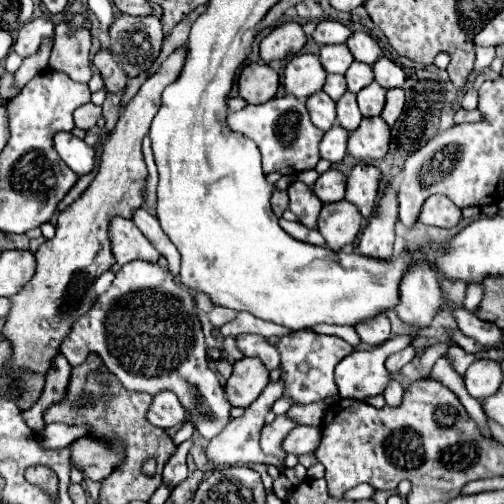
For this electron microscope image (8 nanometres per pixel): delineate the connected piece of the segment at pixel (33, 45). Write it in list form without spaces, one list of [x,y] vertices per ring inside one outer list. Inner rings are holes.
[[[42,16],[42,18],[30,20],[18,30],[18,38],[14,42],[14,52],[24,58],[32,56],[40,50],[42,40],[48,36],[54,36],[54,24],[50,18]]]

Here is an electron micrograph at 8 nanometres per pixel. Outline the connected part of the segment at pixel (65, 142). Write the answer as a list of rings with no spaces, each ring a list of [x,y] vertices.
[[[56,132],[52,142],[54,142],[54,148],[60,154],[60,158],[78,176],[84,176],[92,170],[92,166],[94,166],[94,148],[88,146],[84,140],[72,136],[70,132]]]

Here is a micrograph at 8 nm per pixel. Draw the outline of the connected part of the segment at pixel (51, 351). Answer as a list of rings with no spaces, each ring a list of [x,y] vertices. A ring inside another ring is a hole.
[[[186,46],[174,50],[140,86],[138,94],[122,110],[112,134],[102,142],[102,160],[96,178],[74,204],[58,214],[54,238],[46,240],[34,254],[36,274],[16,296],[10,298],[12,308],[2,330],[2,334],[14,344],[12,366],[46,374],[60,342],[70,332],[76,318],[92,308],[96,300],[92,288],[94,282],[114,266],[108,242],[108,222],[114,216],[130,218],[132,210],[144,204],[142,188],[148,172],[142,158],[142,140],[150,132],[150,122],[160,108],[164,88],[180,76],[186,54]]]

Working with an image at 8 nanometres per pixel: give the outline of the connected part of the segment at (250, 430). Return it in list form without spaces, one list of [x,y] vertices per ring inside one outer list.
[[[280,382],[268,384],[268,386],[264,388],[264,392],[254,400],[254,404],[246,408],[244,416],[234,418],[216,438],[210,440],[210,444],[208,444],[208,448],[206,448],[206,458],[208,458],[208,462],[214,464],[216,468],[234,466],[234,464],[254,464],[254,462],[274,464],[280,471],[284,472],[293,487],[300,485],[305,479],[307,480],[307,469],[305,469],[303,465],[297,464],[294,468],[282,470],[282,468],[280,468],[280,460],[276,460],[274,456],[264,456],[264,452],[262,452],[262,448],[260,448],[260,428],[264,426],[264,418],[266,418],[266,414],[270,412],[272,404],[274,404],[280,396],[282,396],[282,384],[280,384]]]

